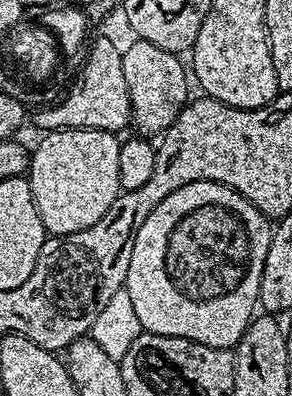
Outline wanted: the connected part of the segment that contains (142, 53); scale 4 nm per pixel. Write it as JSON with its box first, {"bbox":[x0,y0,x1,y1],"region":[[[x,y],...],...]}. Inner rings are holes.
{"bbox":[122,40,190,136],"region":[[[132,40],[132,43],[122,50],[122,73],[126,75],[126,88],[130,92],[130,100],[132,101],[132,120],[131,125],[137,126],[139,133],[144,136],[163,135],[165,130],[170,128],[170,124],[174,124],[174,120],[180,115],[180,109],[187,106],[190,101],[190,93],[188,94],[188,82],[190,86],[190,74],[180,63],[181,59],[170,53],[168,50],[158,48],[158,44],[150,44],[149,42],[141,42]]]}

